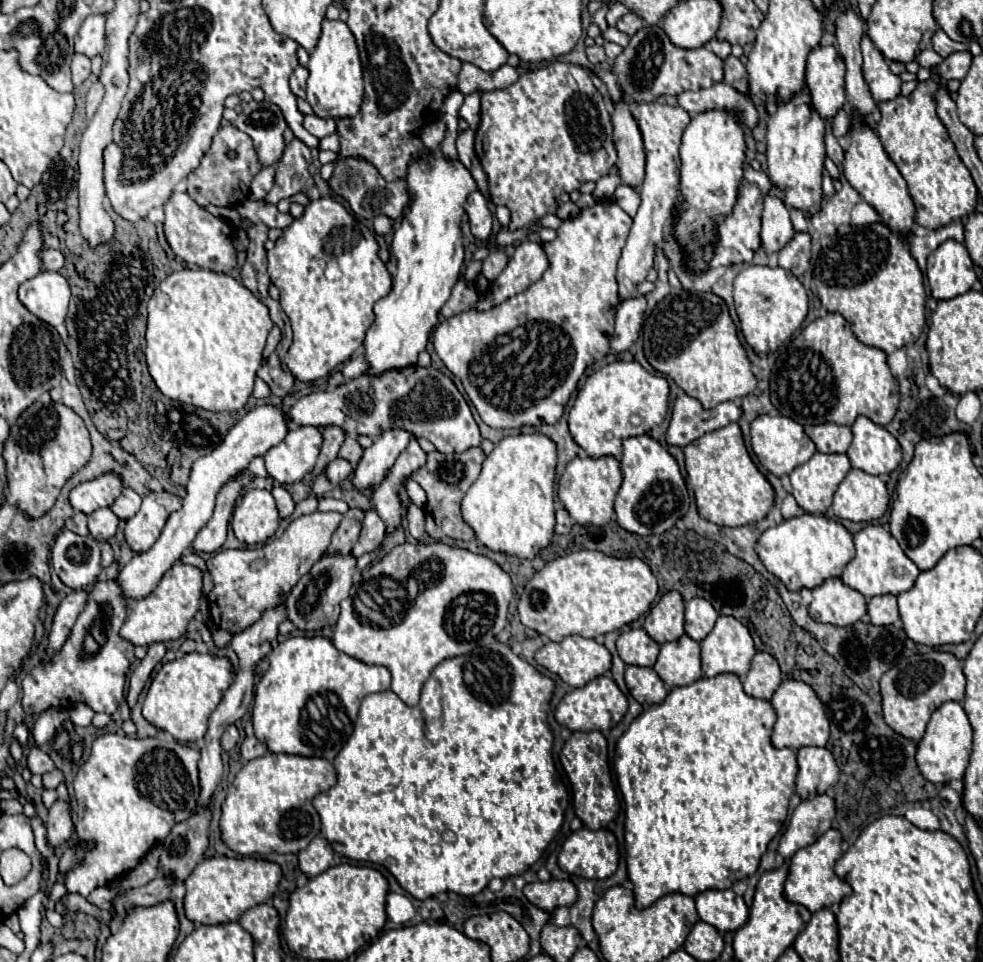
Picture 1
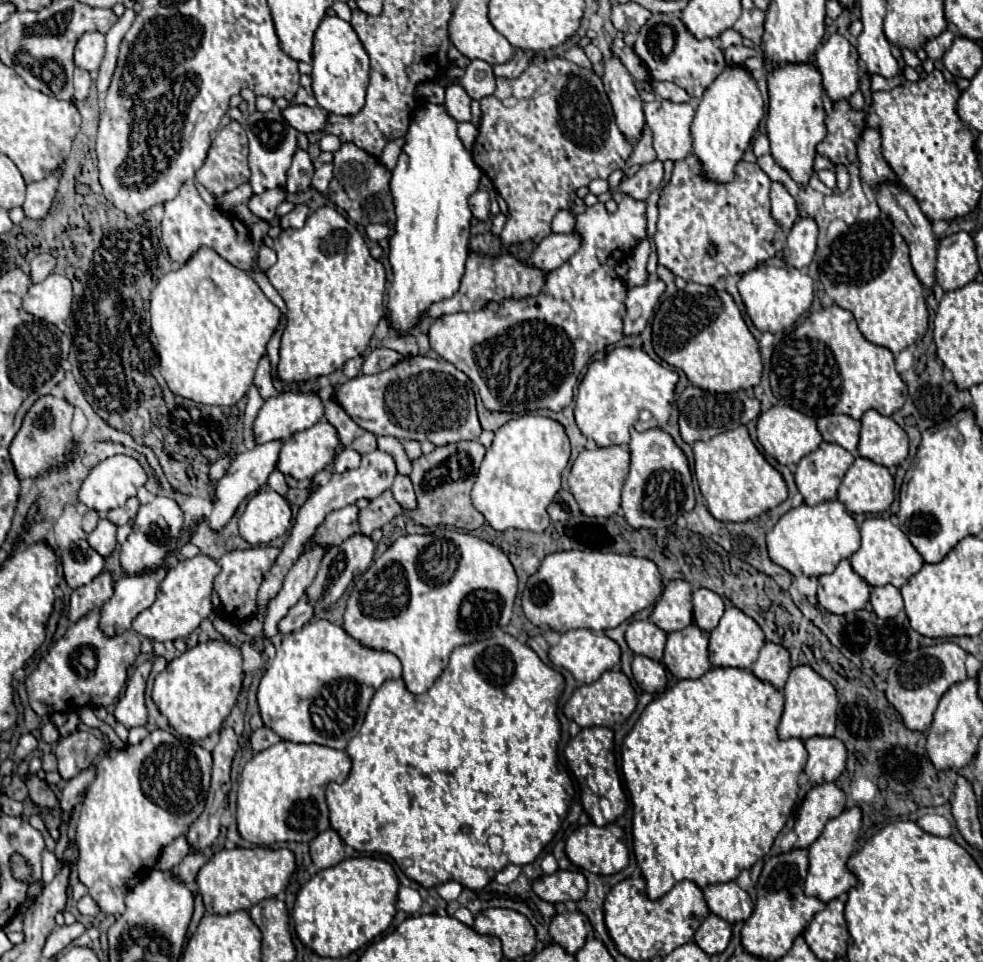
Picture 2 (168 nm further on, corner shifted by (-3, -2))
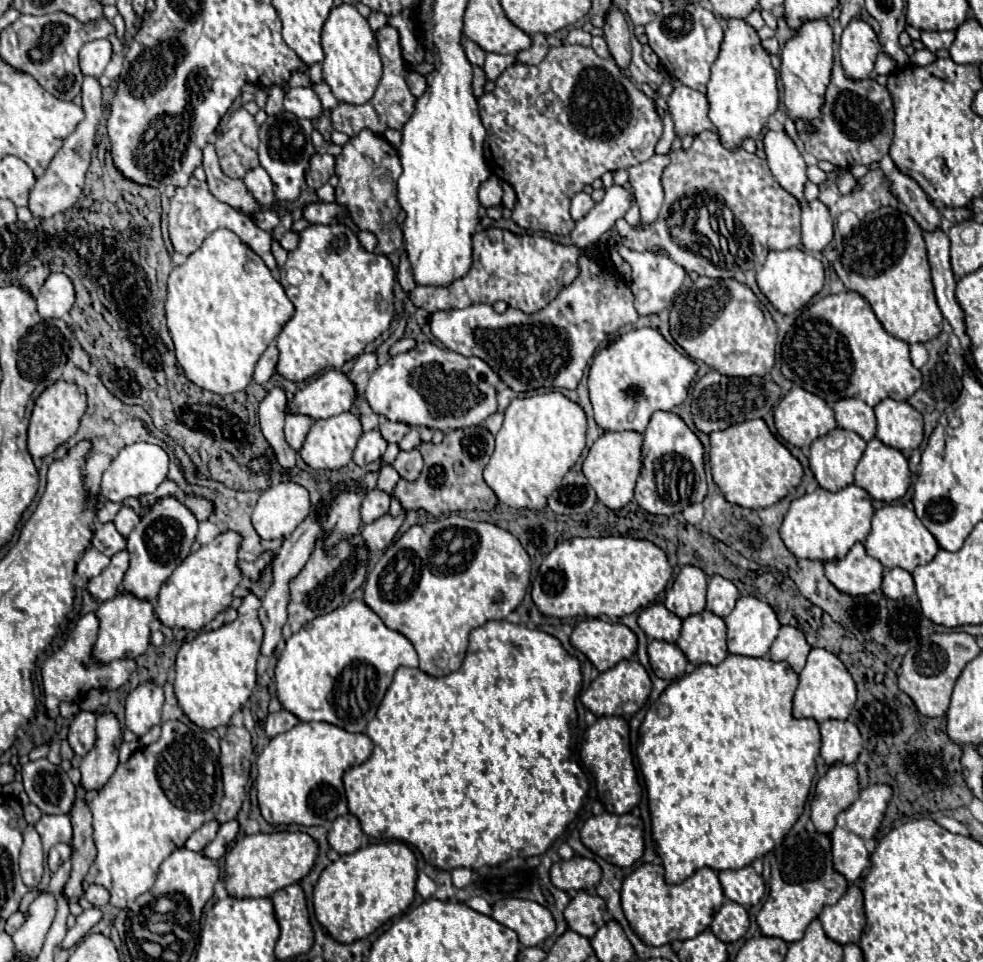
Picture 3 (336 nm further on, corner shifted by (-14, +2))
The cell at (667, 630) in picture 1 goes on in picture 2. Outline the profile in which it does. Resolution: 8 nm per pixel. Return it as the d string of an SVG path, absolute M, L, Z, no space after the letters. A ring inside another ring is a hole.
M672 580L660 600L654 606L654 612L650 614L650 622L656 624L662 632L678 632L692 624L692 594L690 584L684 584L684 580Z

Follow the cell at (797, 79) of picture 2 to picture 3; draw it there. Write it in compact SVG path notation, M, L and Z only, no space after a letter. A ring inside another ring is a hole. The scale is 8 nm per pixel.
M805 20L781 50L781 80L785 86L785 106L791 120L813 120L823 106L823 94L833 66L833 30L827 20Z

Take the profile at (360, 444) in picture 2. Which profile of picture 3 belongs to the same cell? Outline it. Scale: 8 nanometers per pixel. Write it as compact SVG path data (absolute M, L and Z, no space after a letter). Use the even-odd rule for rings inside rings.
M381 420L379 430L381 430L381 434L383 434L383 438L385 438L387 442L401 442L401 438L411 430L411 426L409 426L409 424L403 424L403 422Z

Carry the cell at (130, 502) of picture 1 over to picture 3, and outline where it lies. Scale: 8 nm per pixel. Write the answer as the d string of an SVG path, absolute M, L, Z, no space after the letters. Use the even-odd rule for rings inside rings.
M123 506L121 510L119 510L119 514L115 516L115 520L113 520L113 524L115 524L115 528L127 538L129 534L131 534L131 530L139 524L139 516L135 516L135 512L131 512L131 508L127 508L127 506Z

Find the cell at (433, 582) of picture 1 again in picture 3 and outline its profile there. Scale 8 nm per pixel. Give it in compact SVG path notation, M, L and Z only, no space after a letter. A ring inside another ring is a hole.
M451 514L447 518L411 526L401 538L397 538L369 572L363 600L389 628L411 640L419 654L419 668L423 672L429 676L447 676L459 670L473 628L479 628L489 620L507 618L507 614L521 604L529 586L529 576L529 554L511 532L491 522L475 522Z

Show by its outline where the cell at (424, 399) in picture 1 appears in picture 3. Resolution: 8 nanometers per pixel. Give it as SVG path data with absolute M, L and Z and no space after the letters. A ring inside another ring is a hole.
M423 342L381 364L369 378L365 398L375 414L387 416L393 422L449 432L465 426L479 426L489 414L497 412L497 382L497 372L481 358L465 358L431 342Z

